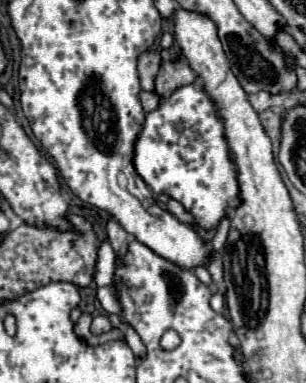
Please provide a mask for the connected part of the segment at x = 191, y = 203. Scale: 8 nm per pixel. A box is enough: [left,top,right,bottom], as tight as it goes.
[133,85,241,231]

